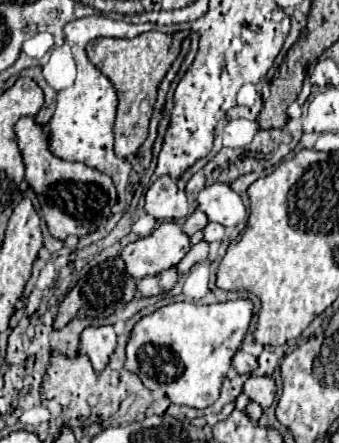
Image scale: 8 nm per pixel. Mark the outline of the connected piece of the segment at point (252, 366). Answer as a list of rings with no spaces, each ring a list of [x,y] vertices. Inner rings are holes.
[[[242,350],[236,352],[234,360],[232,360],[232,368],[238,372],[238,374],[252,374],[256,368],[258,368],[258,360]]]

